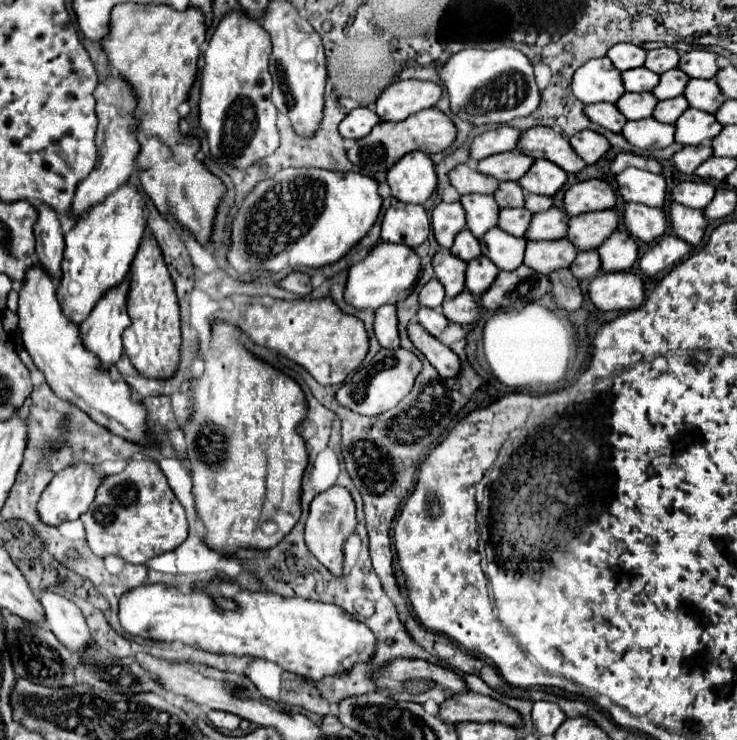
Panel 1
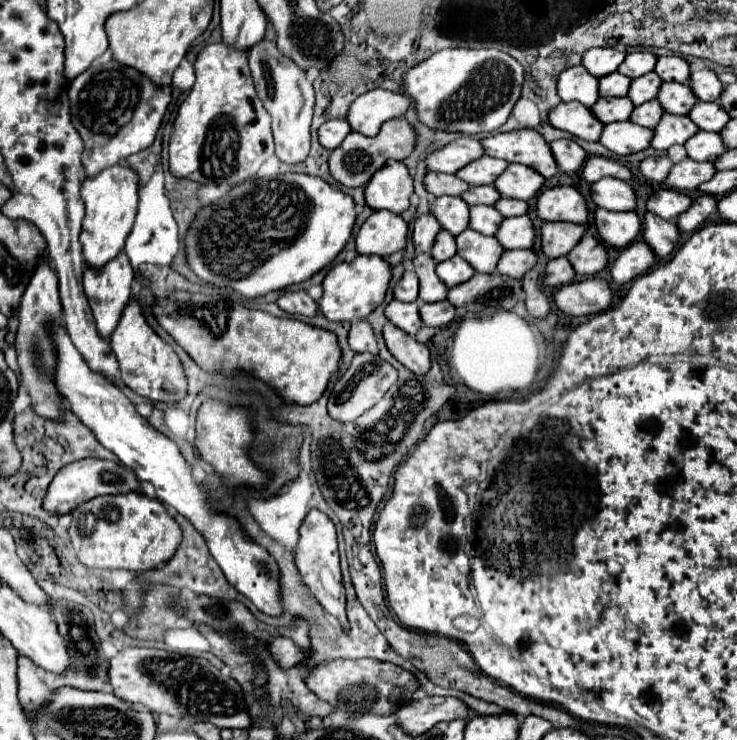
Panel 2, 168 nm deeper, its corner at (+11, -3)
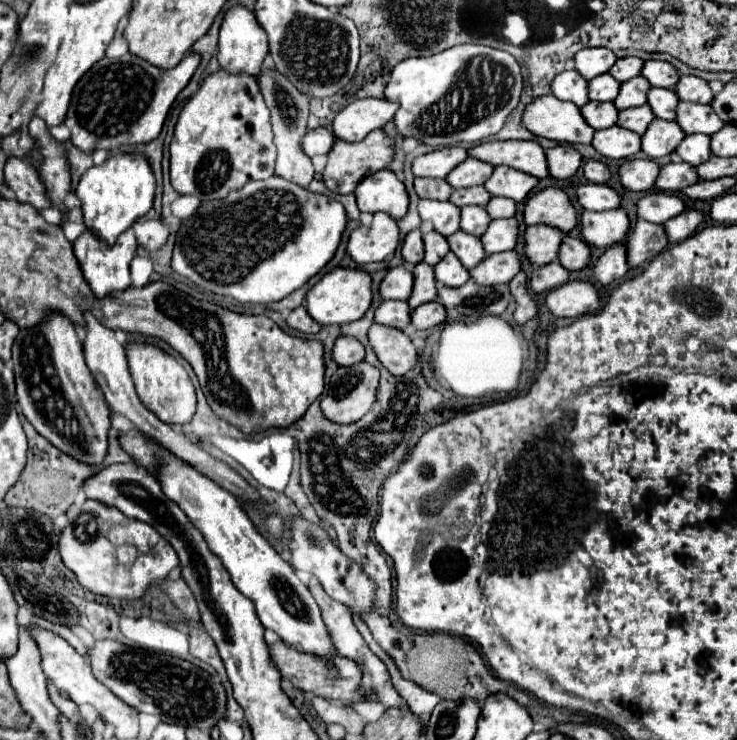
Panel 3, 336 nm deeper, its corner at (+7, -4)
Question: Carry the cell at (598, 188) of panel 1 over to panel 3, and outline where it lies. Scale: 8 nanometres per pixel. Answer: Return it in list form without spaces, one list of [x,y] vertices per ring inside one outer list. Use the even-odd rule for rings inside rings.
[[[547,187],[531,195],[523,209],[525,225],[551,225],[561,233],[569,233],[577,225],[577,213],[569,203],[565,191],[557,187]]]

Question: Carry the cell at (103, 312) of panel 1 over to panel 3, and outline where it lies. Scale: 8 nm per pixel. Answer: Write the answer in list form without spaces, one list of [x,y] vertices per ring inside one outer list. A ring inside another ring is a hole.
[[[85,229],[83,235],[73,243],[73,251],[75,251],[75,257],[83,269],[83,275],[85,275],[85,281],[91,285],[93,293],[97,297],[105,297],[113,291],[121,291],[121,289],[127,289],[131,287],[131,275],[129,275],[129,265],[135,257],[135,249],[137,249],[137,239],[135,239],[135,233],[133,229],[127,229],[115,245],[105,245],[105,241],[101,241],[91,229]]]

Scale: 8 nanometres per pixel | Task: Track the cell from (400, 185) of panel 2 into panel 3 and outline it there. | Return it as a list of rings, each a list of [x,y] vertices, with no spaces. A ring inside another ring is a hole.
[[[383,169],[365,177],[353,191],[359,211],[365,213],[387,213],[399,221],[407,213],[409,197],[405,185],[395,177],[393,171]]]

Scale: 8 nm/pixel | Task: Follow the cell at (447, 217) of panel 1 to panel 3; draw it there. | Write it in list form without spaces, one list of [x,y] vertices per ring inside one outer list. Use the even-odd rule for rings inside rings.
[[[419,229],[411,231],[405,237],[403,247],[401,247],[401,255],[403,255],[403,261],[411,263],[411,265],[417,265],[423,261],[423,245],[421,245],[421,231]]]

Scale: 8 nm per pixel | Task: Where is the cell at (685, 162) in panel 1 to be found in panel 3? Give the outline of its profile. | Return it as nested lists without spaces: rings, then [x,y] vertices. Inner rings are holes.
[[[633,159],[625,161],[619,167],[619,181],[627,191],[647,191],[657,179],[659,165],[651,159]]]

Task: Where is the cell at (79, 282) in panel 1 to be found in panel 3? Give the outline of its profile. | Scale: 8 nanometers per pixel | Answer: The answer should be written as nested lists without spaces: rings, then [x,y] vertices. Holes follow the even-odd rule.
[[[121,153],[109,157],[101,165],[93,165],[91,169],[87,169],[75,193],[83,201],[85,227],[93,229],[99,239],[113,245],[125,229],[129,229],[151,209],[155,195],[155,175],[143,153]]]

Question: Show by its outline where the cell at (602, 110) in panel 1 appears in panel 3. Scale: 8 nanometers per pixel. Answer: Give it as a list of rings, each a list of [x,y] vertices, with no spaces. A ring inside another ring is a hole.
[[[551,93],[533,99],[525,107],[523,125],[537,137],[553,139],[565,145],[591,143],[595,133],[581,117],[577,105],[559,101]]]

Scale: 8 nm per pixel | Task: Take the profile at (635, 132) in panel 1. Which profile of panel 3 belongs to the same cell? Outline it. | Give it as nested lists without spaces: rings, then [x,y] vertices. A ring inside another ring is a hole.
[[[613,125],[605,131],[595,131],[591,143],[607,159],[627,159],[641,149],[641,137],[629,129]]]

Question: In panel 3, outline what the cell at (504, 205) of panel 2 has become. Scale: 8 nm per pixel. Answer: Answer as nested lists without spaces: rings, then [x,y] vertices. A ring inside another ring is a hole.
[[[491,197],[491,201],[485,205],[485,211],[491,219],[499,217],[513,217],[515,215],[515,201],[509,201],[505,197]]]

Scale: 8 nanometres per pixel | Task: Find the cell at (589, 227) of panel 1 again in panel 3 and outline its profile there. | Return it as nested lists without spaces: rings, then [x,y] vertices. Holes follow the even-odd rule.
[[[533,225],[527,227],[523,233],[525,239],[525,255],[531,261],[531,265],[539,267],[539,265],[547,265],[551,261],[557,259],[557,247],[561,245],[561,233],[557,233],[557,229],[553,227],[545,227],[545,225]]]

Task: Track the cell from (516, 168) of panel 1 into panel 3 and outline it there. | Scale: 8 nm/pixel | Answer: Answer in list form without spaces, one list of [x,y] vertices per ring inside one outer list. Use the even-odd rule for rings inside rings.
[[[467,157],[463,163],[459,163],[447,177],[445,181],[457,189],[457,187],[473,187],[473,185],[483,185],[493,173],[493,165],[485,165],[483,161],[477,161],[473,157]]]

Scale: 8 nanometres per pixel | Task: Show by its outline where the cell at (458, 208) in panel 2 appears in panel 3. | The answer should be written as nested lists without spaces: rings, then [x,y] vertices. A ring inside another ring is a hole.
[[[421,199],[419,217],[423,221],[429,221],[433,225],[433,229],[445,237],[459,231],[459,207],[455,207],[449,201],[443,203],[443,201]]]

